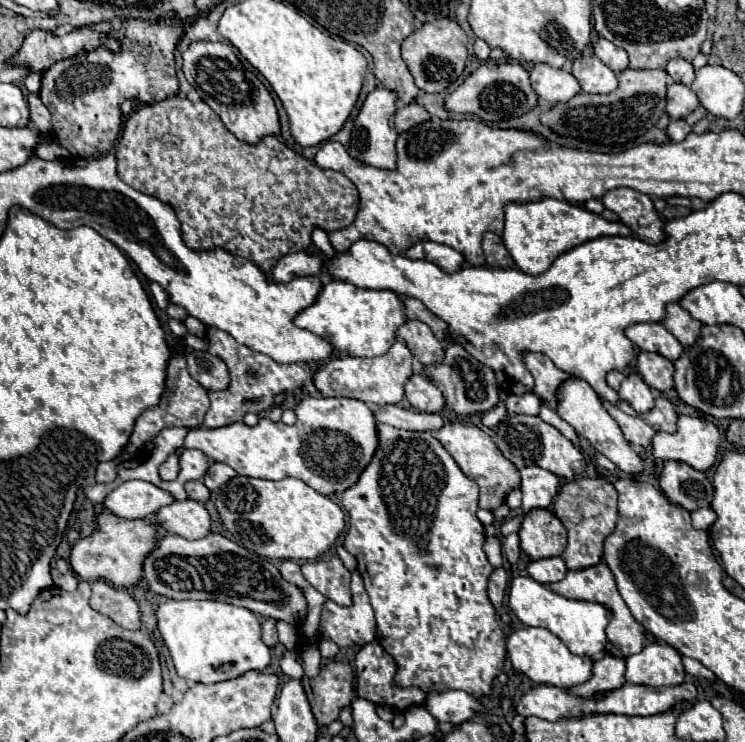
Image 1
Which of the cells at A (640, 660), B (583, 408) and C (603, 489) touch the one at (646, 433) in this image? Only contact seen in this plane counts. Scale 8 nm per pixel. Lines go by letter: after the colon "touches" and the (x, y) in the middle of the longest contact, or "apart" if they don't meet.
A: apart
B: touches (619, 426)
C: apart

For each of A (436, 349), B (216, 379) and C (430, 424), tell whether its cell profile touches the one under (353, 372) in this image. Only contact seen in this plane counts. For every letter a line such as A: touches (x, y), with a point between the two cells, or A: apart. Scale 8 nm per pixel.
A: touches (408, 348)
B: apart
C: touches (387, 404)

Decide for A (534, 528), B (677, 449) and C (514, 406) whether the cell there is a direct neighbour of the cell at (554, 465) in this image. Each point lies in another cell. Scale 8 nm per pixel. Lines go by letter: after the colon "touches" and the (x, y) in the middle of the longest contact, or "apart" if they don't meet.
A: apart
B: apart
C: touches (522, 413)

